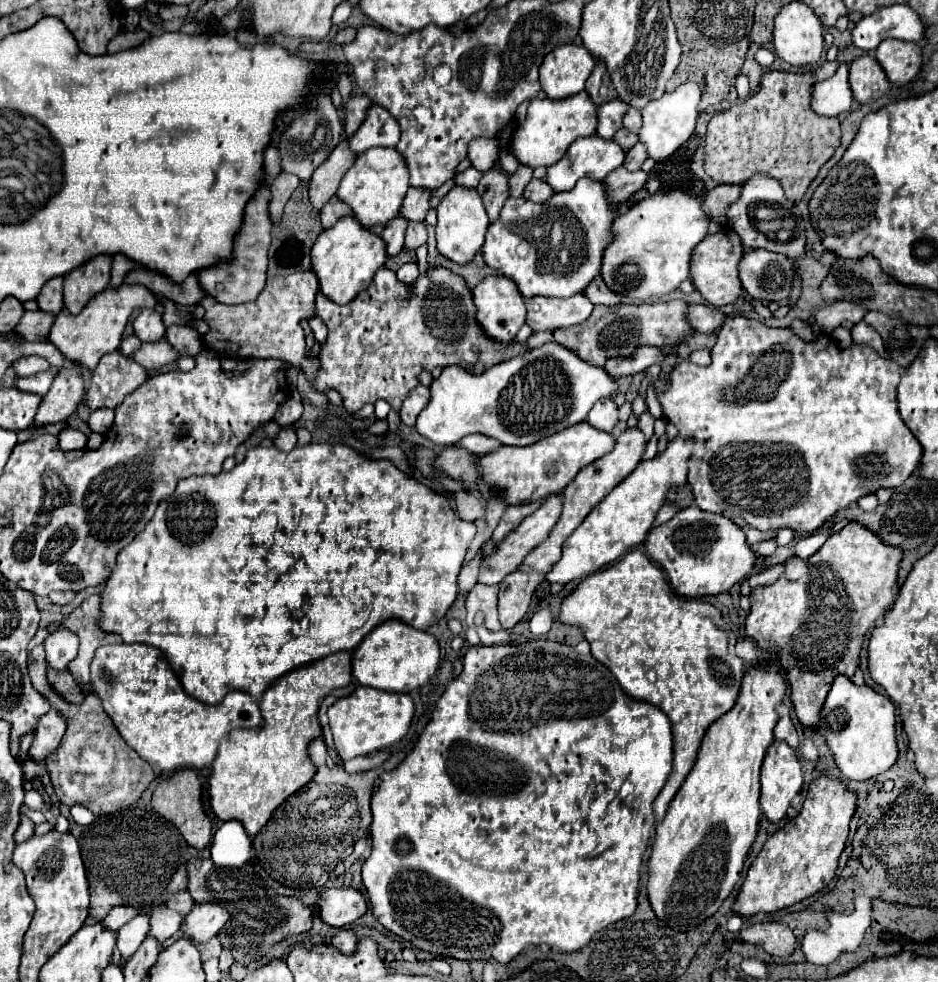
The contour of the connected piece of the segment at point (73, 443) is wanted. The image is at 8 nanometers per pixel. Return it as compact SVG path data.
M65 427L65 429L59 433L59 447L61 447L63 451L83 449L85 445L87 445L87 437L85 437L85 433L81 433L79 429Z

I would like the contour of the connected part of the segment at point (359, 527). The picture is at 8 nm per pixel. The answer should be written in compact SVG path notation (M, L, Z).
M331 443L295 445L289 453L277 447L265 449L257 445L251 447L245 461L235 465L231 471L181 479L175 493L159 503L153 521L149 521L147 527L117 555L117 567L101 593L101 623L105 631L119 633L125 643L145 643L161 649L185 691L203 703L217 705L229 691L245 691L255 699L261 699L265 689L281 675L325 655L353 651L369 631L387 619L401 619L419 631L437 623L457 597L457 577L473 535L475 525L459 519L445 495L431 491L427 485L405 475L389 459L369 459L353 447Z

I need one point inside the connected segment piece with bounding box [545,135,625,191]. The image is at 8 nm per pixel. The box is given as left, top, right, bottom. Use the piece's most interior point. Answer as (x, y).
(595, 157)

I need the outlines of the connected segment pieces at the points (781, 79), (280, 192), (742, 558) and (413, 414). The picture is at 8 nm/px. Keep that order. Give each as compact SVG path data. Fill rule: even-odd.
M769 71L753 97L717 113L707 127L705 171L715 183L743 185L757 173L777 179L789 201L799 203L817 177L819 169L833 157L839 147L841 131L837 119L813 115L809 97L813 73Z
M281 171L273 179L273 183L271 183L271 201L269 201L269 217L271 217L273 225L281 223L281 211L283 211L287 199L291 197L291 193L297 189L299 183L301 181L295 175L285 173L285 171Z
M689 505L689 507L681 509L667 523L653 527L653 531L649 531L649 535L647 535L645 545L647 545L651 559L657 561L663 567L663 571L667 573L671 587L683 597L701 597L701 595L725 593L733 585L743 583L757 567L757 555L751 551L751 547L745 539L745 533L729 517L719 515L719 513L701 511L697 505Z
M417 385L417 387L407 395L407 399L403 401L403 407L401 407L401 411L399 411L401 421L403 421L403 423L415 423L417 415L421 413L421 409L423 409L425 403L427 403L427 399L429 399L429 389L423 387L423 385Z

